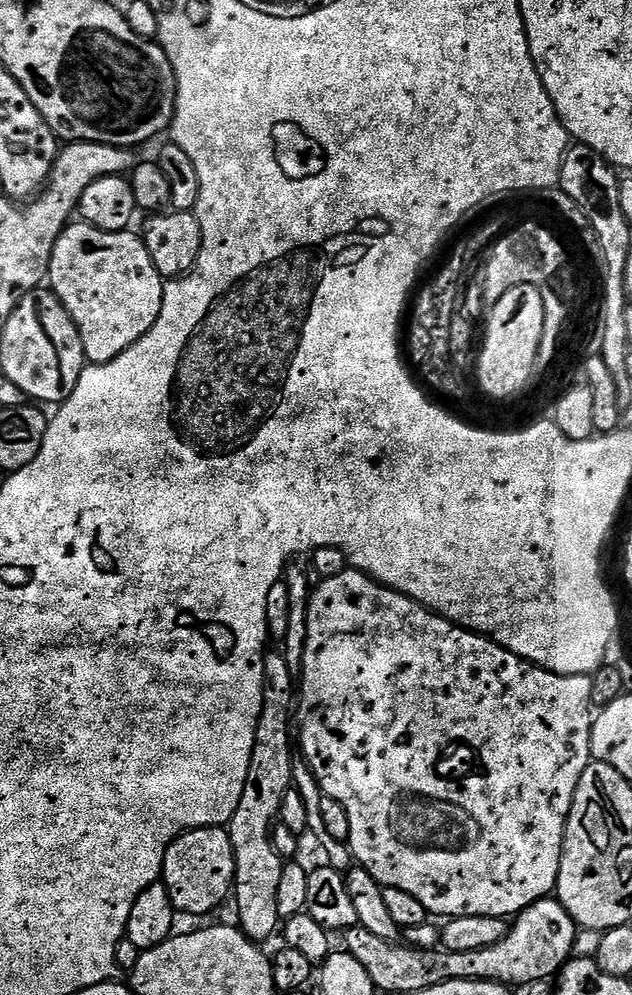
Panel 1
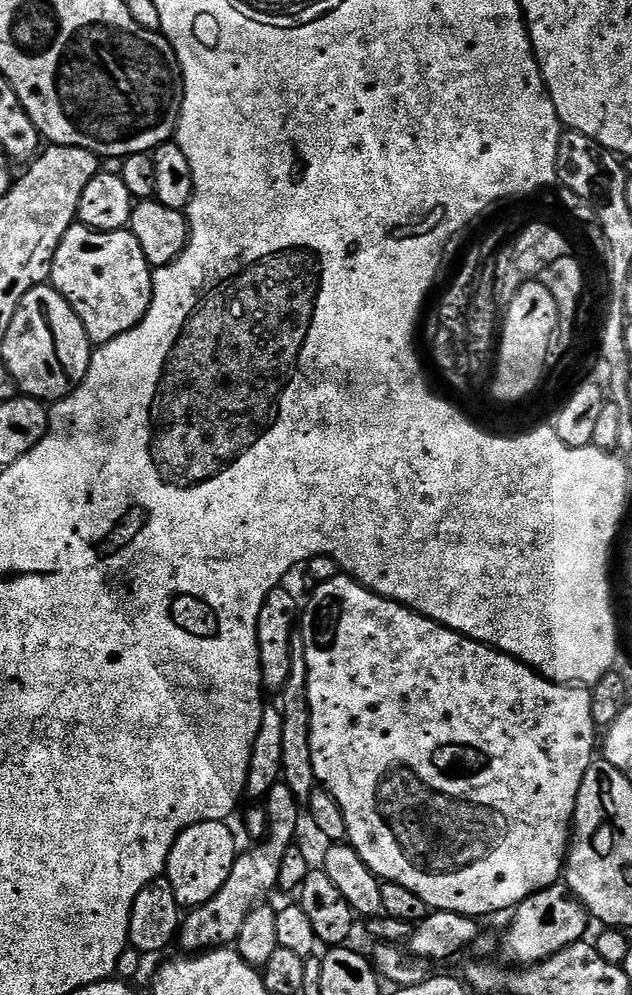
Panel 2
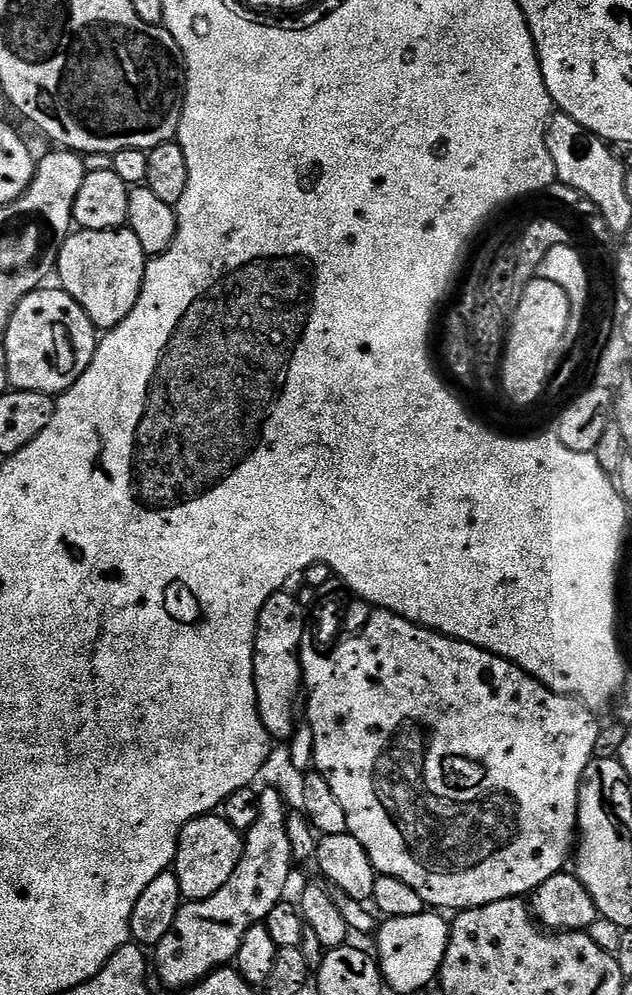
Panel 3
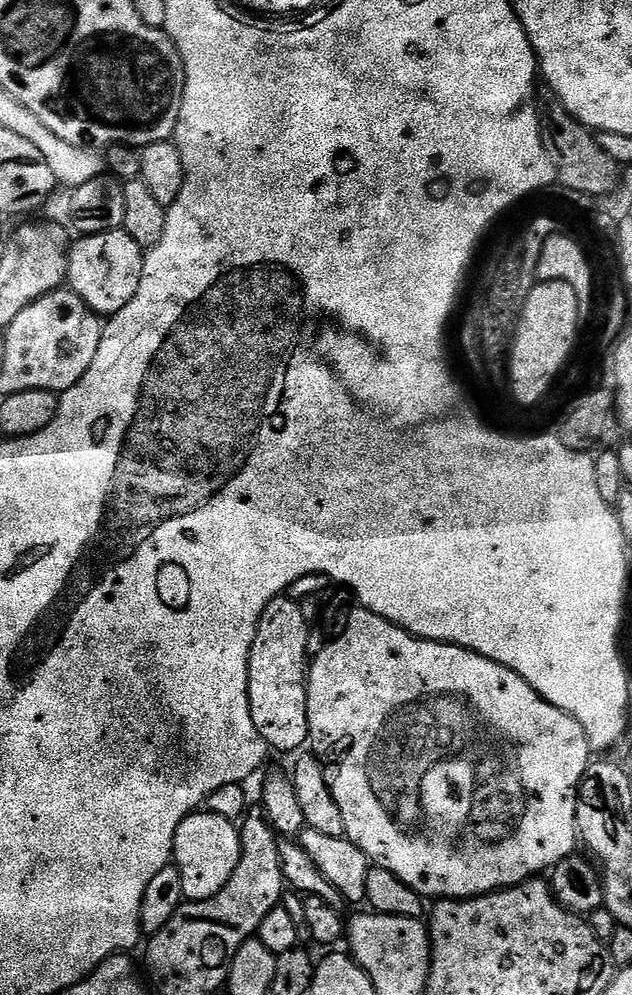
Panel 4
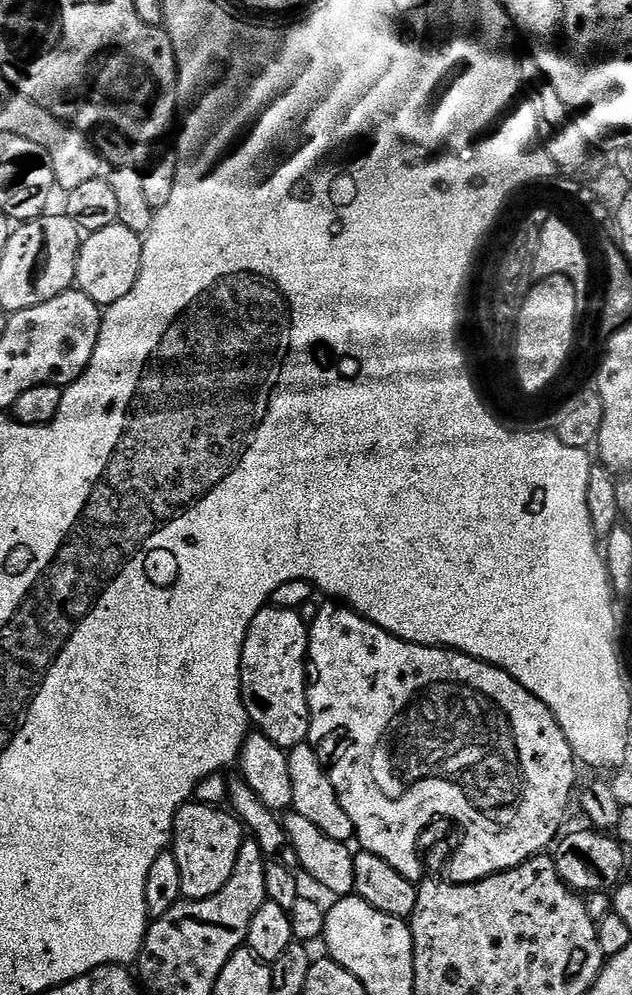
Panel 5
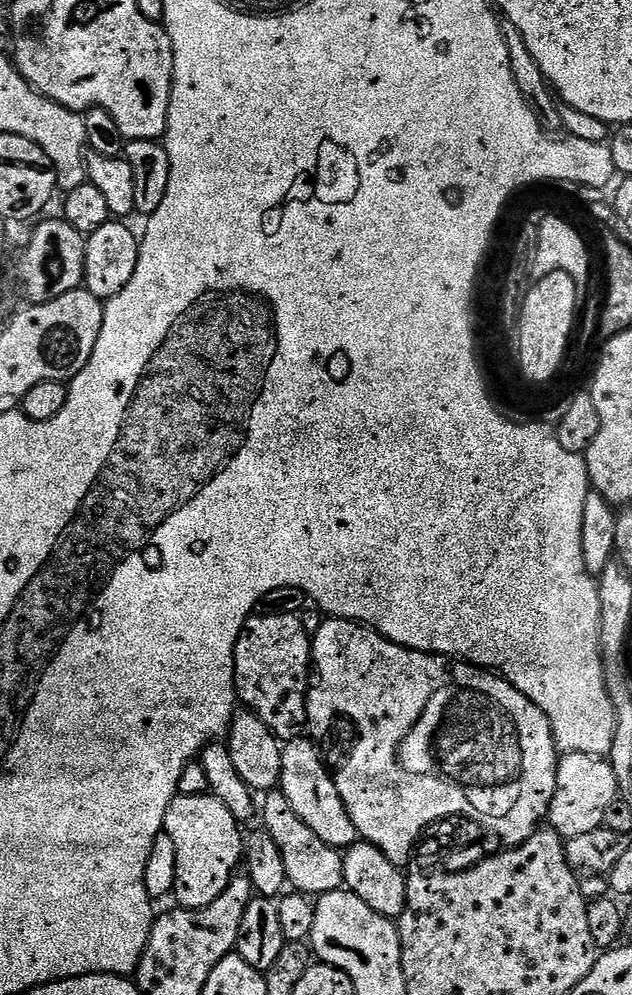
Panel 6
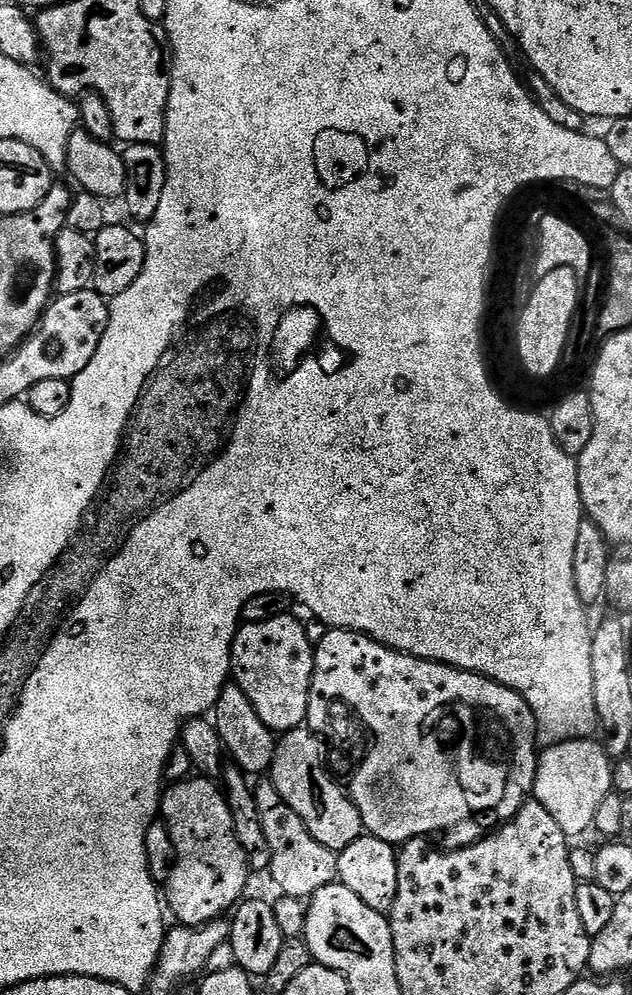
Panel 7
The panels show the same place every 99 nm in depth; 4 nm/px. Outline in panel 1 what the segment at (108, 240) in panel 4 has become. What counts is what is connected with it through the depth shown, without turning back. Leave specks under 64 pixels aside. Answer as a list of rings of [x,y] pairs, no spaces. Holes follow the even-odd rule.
[[[72,222],[52,251],[46,280],[70,314],[88,364],[105,364],[118,358],[144,337],[162,314],[165,277],[158,274],[143,239],[134,233],[107,232]]]

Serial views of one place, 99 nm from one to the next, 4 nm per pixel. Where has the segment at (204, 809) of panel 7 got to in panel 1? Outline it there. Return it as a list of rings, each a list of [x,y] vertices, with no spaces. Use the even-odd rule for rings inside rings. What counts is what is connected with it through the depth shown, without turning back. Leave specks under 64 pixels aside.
[[[227,827],[195,828],[192,832],[184,832],[166,850],[162,883],[177,913],[204,916],[214,911],[227,896],[229,899],[235,882],[236,859]]]

